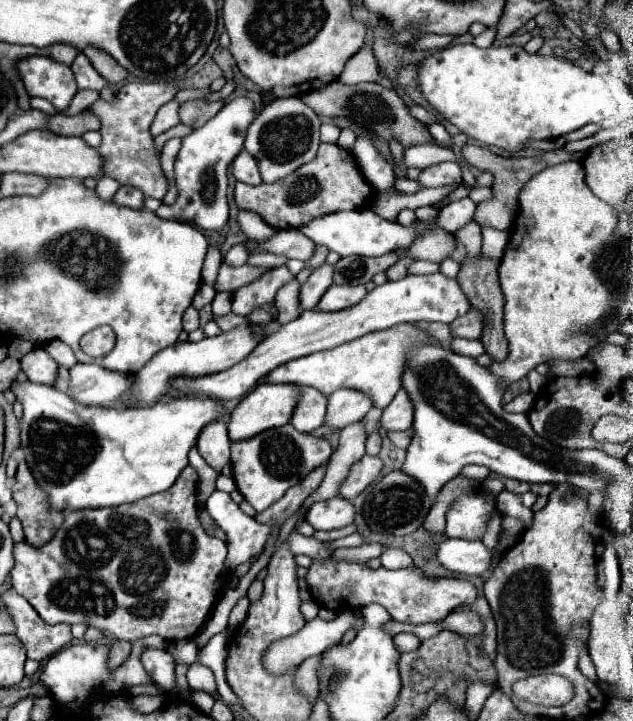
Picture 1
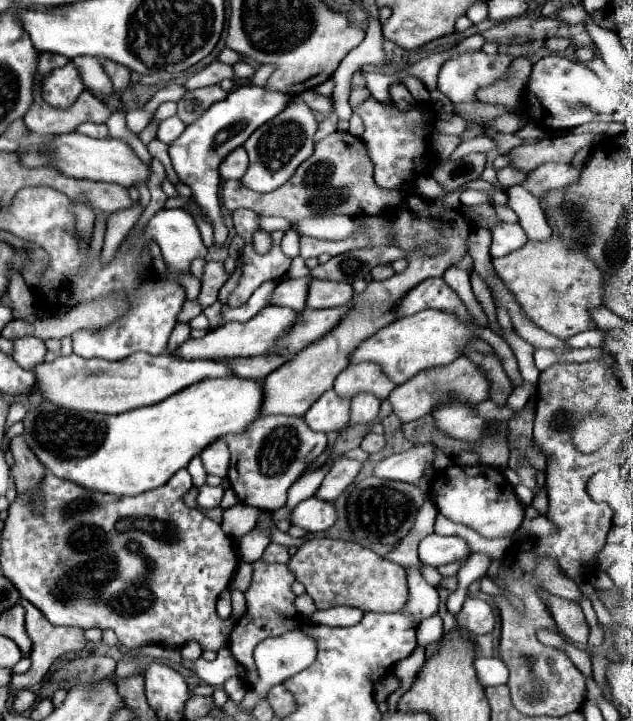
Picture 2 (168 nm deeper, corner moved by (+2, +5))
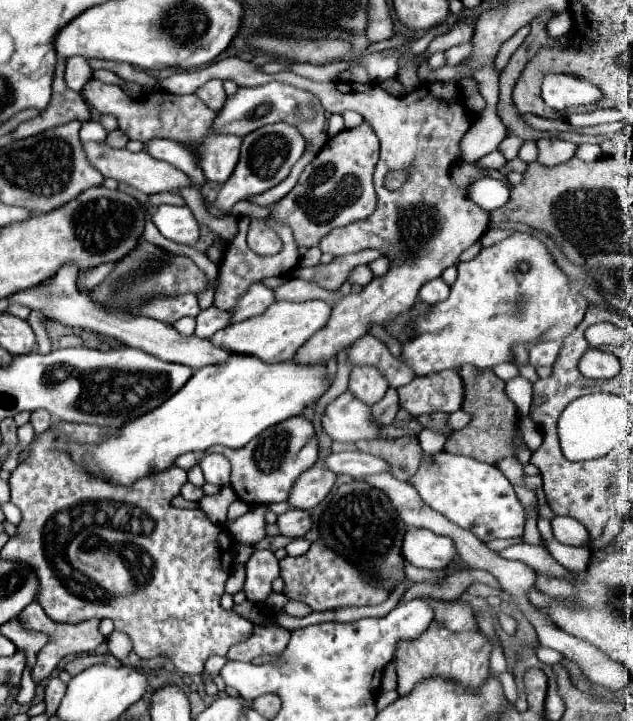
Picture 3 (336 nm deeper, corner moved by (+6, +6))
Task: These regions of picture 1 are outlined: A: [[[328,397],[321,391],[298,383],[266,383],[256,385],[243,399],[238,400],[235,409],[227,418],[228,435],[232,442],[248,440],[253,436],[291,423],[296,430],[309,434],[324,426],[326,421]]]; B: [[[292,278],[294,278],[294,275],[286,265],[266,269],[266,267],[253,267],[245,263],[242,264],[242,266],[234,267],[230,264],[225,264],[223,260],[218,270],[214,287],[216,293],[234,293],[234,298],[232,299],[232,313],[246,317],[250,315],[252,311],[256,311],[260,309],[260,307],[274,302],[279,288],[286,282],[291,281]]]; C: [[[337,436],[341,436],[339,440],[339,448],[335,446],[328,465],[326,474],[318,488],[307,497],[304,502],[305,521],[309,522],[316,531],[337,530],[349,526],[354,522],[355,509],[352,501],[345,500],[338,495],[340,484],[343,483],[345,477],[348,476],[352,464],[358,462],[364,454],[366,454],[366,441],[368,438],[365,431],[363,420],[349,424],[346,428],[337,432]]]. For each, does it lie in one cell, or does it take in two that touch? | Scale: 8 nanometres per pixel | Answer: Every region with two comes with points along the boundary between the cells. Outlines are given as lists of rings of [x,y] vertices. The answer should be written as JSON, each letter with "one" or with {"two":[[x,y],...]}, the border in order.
{"A":{"two":[[301,386],[296,404],[290,422]]},"B":{"two":[[266,269],[257,279],[242,285],[233,292]]},"C":{"two":[[338,495],[315,501],[305,511]]}}

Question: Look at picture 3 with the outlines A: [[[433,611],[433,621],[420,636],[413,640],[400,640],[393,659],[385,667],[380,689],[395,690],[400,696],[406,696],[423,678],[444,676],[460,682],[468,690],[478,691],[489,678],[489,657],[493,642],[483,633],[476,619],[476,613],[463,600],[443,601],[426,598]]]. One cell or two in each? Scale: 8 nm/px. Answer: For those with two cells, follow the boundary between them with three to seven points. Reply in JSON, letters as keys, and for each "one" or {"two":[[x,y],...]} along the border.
{"A":{"two":[[392,661],[397,677],[397,688]]}}

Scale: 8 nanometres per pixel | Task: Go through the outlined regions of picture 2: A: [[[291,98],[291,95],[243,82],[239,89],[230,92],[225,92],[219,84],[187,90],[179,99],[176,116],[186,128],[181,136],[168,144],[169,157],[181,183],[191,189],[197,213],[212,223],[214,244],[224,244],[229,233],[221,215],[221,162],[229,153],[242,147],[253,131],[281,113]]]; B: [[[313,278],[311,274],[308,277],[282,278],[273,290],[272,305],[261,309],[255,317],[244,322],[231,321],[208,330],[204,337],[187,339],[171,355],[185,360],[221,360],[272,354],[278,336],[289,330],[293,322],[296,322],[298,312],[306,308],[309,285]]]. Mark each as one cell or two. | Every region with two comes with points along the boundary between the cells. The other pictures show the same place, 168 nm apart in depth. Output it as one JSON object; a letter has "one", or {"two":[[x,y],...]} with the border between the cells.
{"A":{"two":[[228,92],[221,100],[211,104],[194,121],[186,126]]},"B":{"two":[[272,304],[289,306],[297,312]]}}

